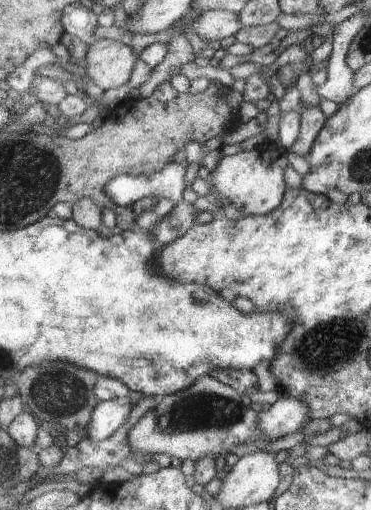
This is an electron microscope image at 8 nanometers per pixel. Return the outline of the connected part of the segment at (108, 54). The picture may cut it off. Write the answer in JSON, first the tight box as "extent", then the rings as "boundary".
{"extent":[87,38,142,91],"boundary":[[[109,38],[99,39],[88,48],[87,75],[105,91],[128,83],[136,61],[142,60],[130,46]]]}

